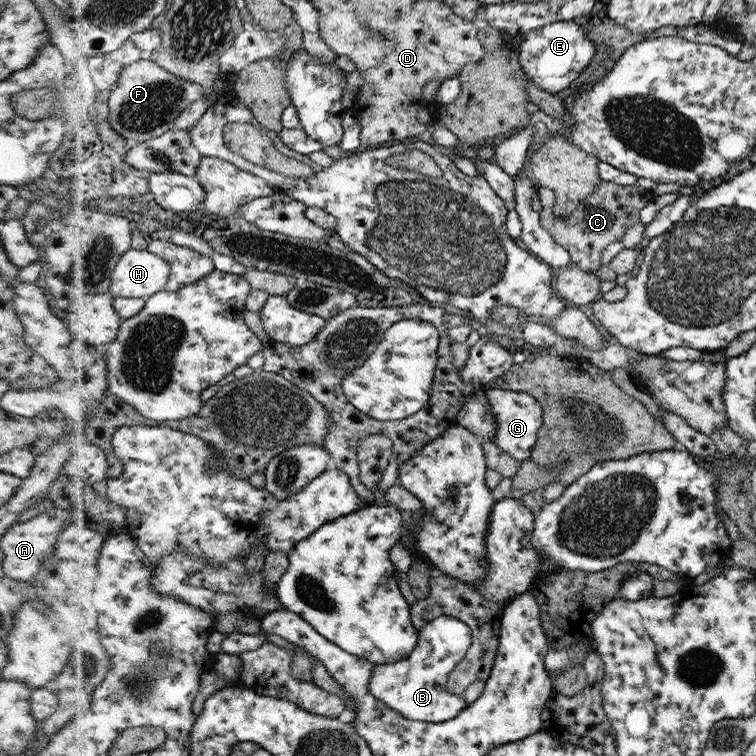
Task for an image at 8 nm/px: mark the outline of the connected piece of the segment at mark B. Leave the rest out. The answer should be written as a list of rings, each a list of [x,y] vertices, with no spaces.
[[[439,616],[422,627],[418,645],[408,659],[398,663],[374,665],[370,677],[370,692],[382,700],[389,708],[400,712],[405,718],[420,722],[441,723],[453,720],[466,708],[466,701],[457,694],[446,690],[446,681],[450,673],[465,659],[472,644],[472,633],[469,625],[461,620]]]

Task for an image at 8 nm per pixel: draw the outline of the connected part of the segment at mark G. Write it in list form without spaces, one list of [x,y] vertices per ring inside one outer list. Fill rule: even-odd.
[[[488,387],[485,393],[497,420],[497,434],[494,434],[495,445],[519,462],[530,458],[544,423],[544,410],[539,400],[522,391],[507,391]]]

